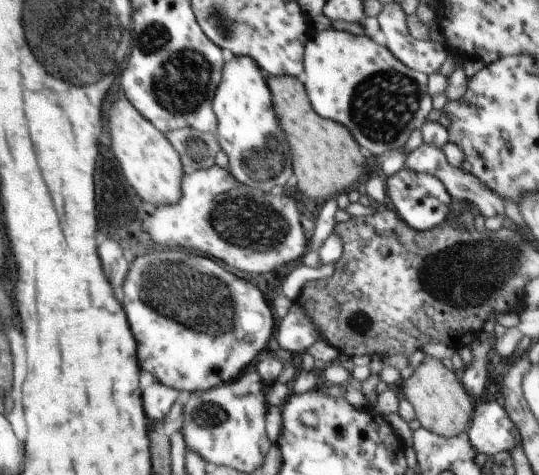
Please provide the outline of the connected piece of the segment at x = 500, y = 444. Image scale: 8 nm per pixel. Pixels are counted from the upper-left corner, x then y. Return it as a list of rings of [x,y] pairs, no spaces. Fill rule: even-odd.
[[[486,399],[474,407],[467,432],[469,443],[477,454],[489,456],[501,451],[510,452],[523,441],[505,408]]]

